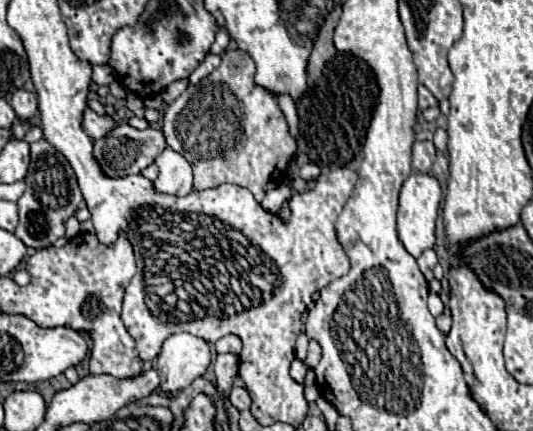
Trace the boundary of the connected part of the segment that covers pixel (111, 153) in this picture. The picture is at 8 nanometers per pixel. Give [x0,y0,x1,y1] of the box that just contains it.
[93,124,165,178]

